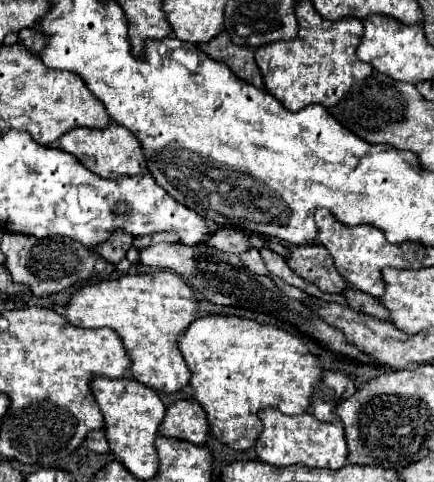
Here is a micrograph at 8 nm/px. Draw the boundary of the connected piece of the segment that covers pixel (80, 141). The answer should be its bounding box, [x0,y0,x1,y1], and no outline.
[58,123,146,177]

